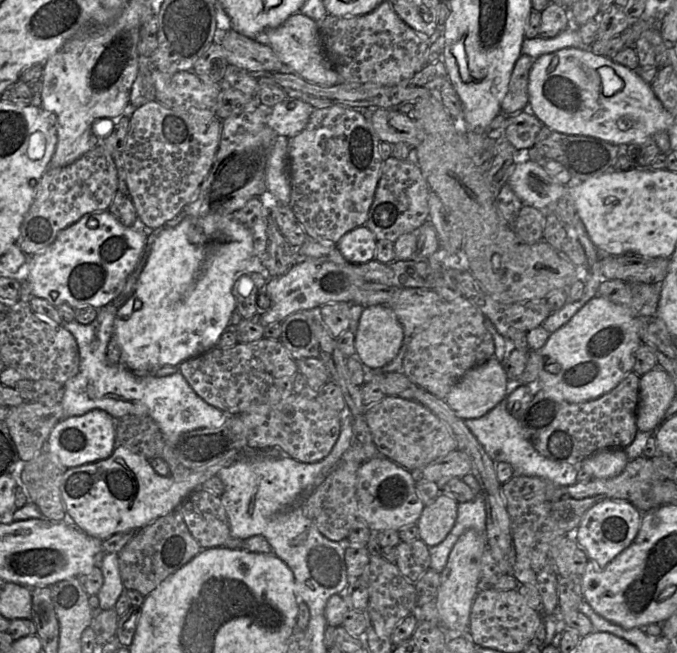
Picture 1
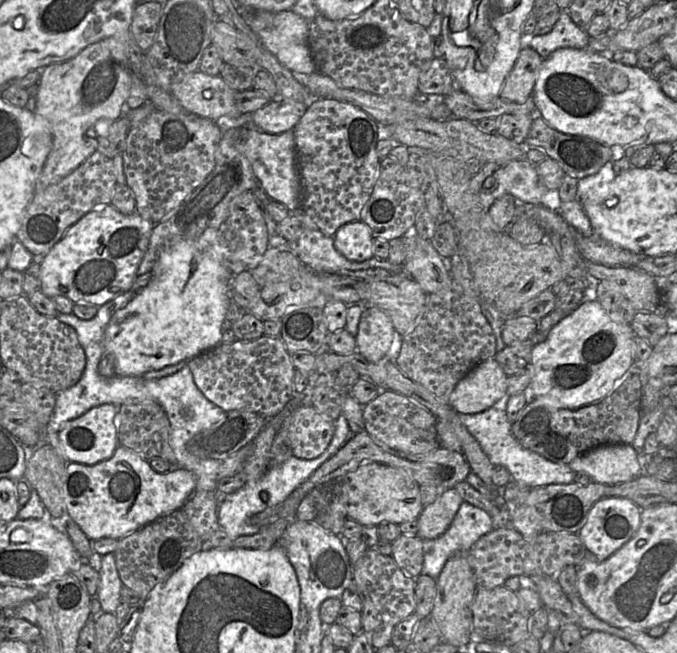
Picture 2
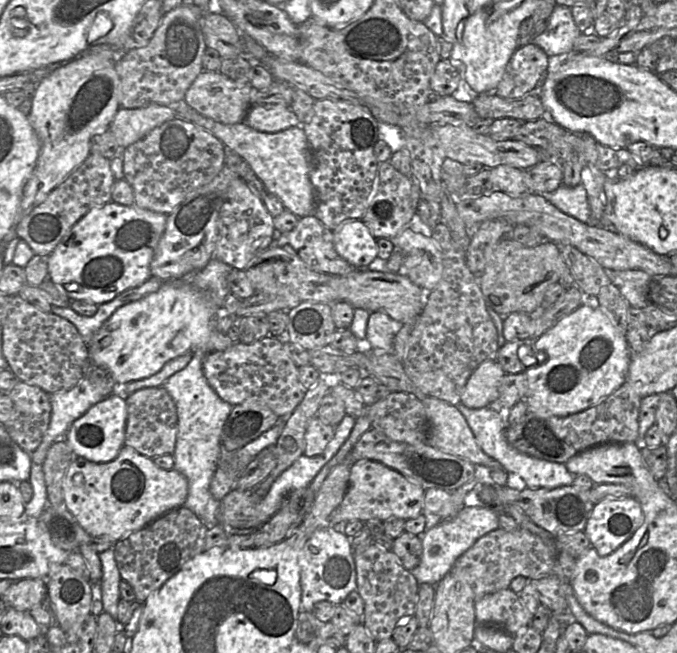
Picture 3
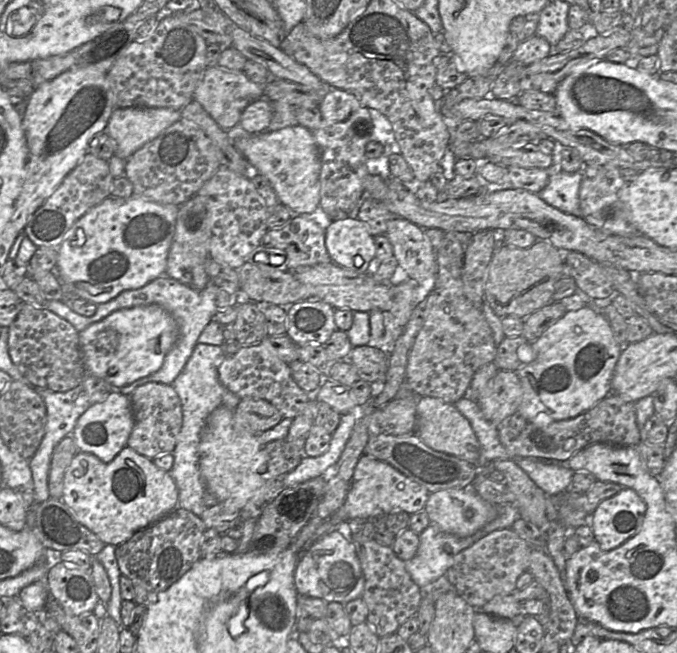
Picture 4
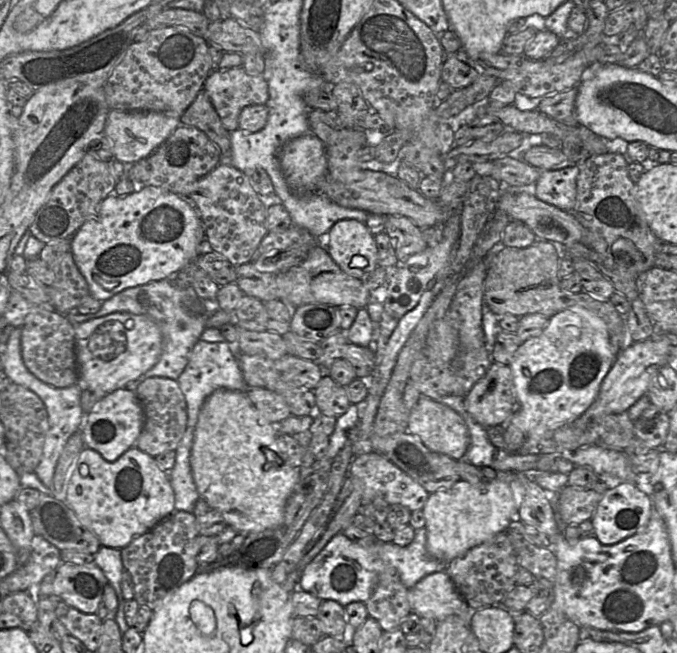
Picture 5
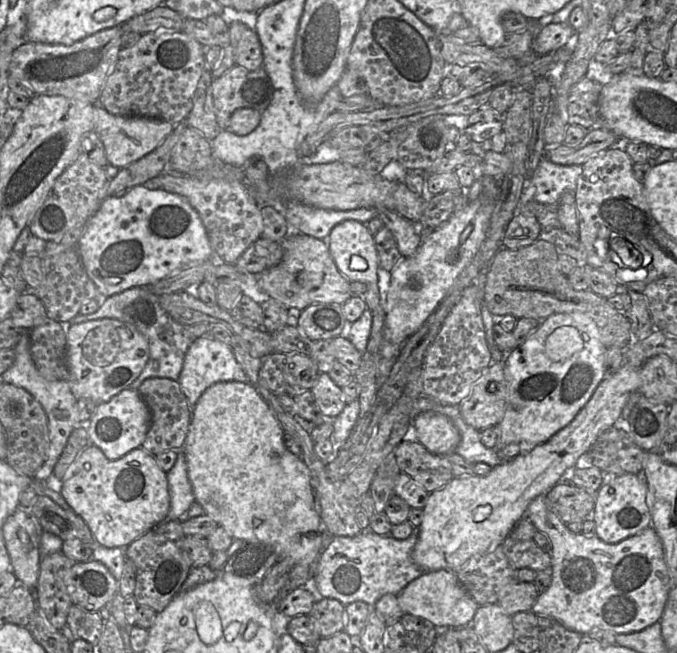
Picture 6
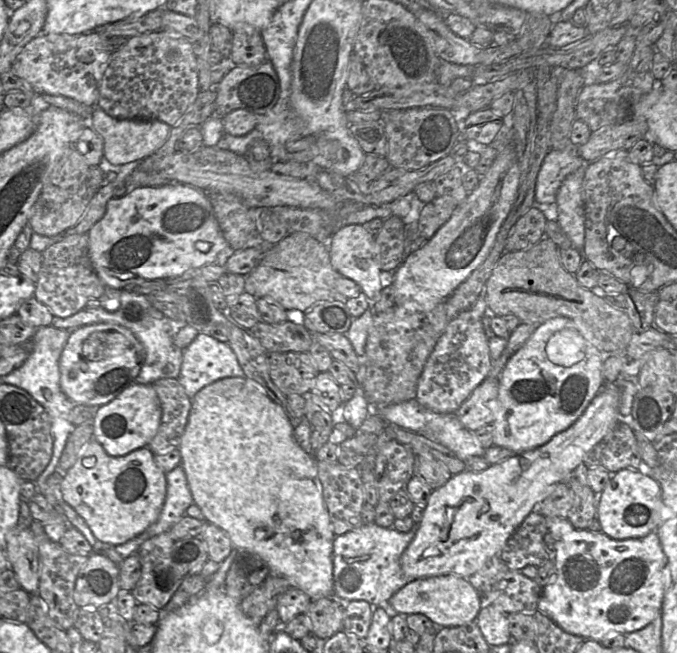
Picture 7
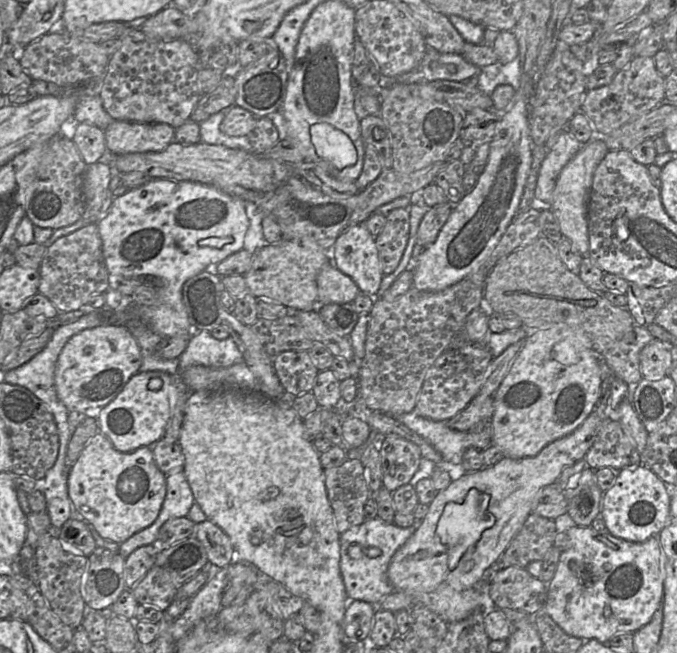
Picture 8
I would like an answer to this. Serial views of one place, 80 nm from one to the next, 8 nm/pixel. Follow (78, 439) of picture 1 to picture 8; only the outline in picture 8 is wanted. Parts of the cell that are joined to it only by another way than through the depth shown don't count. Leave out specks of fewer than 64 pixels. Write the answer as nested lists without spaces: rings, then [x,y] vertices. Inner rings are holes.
[[[162,371],[137,372],[120,393],[100,409],[97,418],[99,431],[120,452],[132,452],[142,446],[154,445],[165,434],[172,411],[179,399],[180,390],[186,389],[181,371],[174,375]],[[155,377],[160,377],[163,385],[160,389],[152,390],[148,385]]]

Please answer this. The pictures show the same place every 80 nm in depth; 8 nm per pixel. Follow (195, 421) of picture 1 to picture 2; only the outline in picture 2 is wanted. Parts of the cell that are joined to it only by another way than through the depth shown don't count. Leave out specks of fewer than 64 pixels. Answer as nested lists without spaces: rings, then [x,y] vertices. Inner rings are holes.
[[[97,312],[91,320],[82,320],[71,314],[57,314],[57,319],[65,323],[77,333],[78,340],[85,352],[86,366],[79,381],[70,388],[56,393],[56,404],[49,423],[46,426],[46,437],[39,440],[33,448],[37,449],[46,444],[52,445],[61,455],[61,445],[58,432],[70,420],[80,417],[93,407],[102,404],[115,404],[117,406],[139,404],[143,402],[156,402],[166,412],[170,422],[170,445],[177,458],[177,467],[193,472],[197,478],[195,491],[214,491],[217,488],[217,473],[220,460],[200,459],[187,450],[188,441],[196,434],[220,426],[226,419],[227,412],[209,401],[196,386],[190,368],[186,365],[178,372],[159,379],[147,380],[142,376],[104,377],[98,372],[98,365],[105,354],[105,330],[113,315],[107,312]]]

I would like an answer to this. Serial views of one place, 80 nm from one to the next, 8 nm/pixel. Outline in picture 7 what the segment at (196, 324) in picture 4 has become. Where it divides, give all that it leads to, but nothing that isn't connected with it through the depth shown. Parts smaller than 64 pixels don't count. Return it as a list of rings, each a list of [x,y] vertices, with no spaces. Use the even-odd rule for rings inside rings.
[[[122,289],[118,296],[109,296],[104,293],[99,299],[101,301],[100,307],[88,310],[82,309],[65,318],[54,316],[51,324],[57,328],[67,329],[101,322],[111,322],[124,326],[135,334],[145,348],[144,364],[135,378],[136,383],[153,384],[153,382],[162,378],[178,378],[184,351],[174,343],[174,335],[178,332],[178,323],[155,308],[146,295],[137,294],[130,290]],[[110,298],[119,300],[119,307],[115,311],[109,311],[103,307],[103,302]]]

